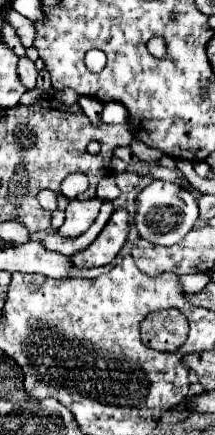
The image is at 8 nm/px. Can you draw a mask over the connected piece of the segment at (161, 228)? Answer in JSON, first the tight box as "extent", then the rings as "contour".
{"extent":[134,181,198,245],"contour":[[[152,181],[140,195],[136,197],[136,217],[134,225],[142,239],[148,239],[158,245],[176,245],[184,239],[184,235],[198,221],[198,205],[196,199],[182,187],[166,181]]]}

